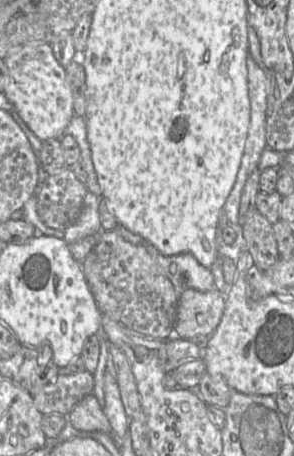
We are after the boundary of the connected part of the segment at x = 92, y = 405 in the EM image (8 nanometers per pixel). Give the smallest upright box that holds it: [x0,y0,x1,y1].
[67,394,111,434]

